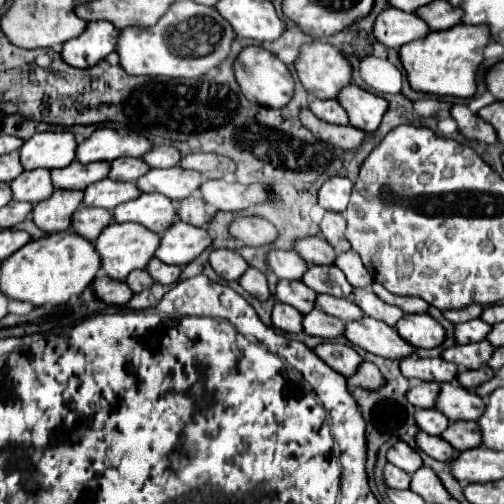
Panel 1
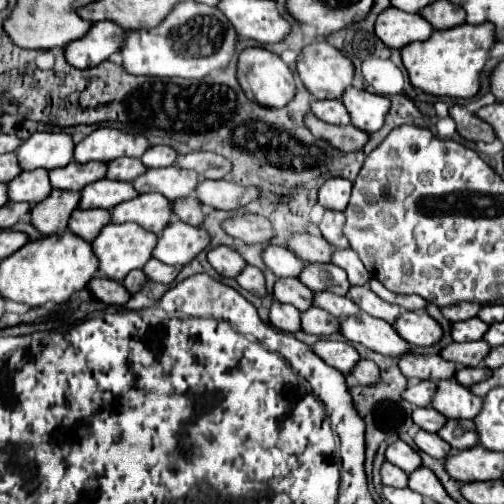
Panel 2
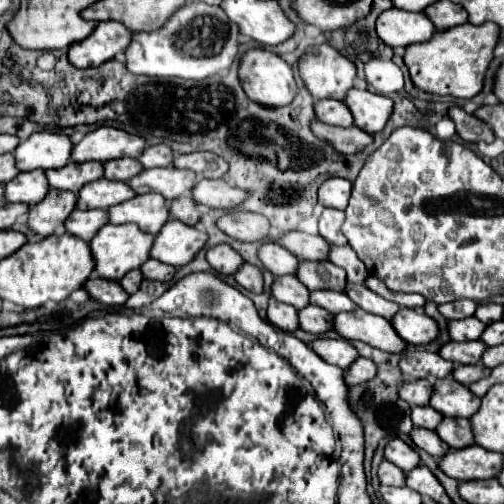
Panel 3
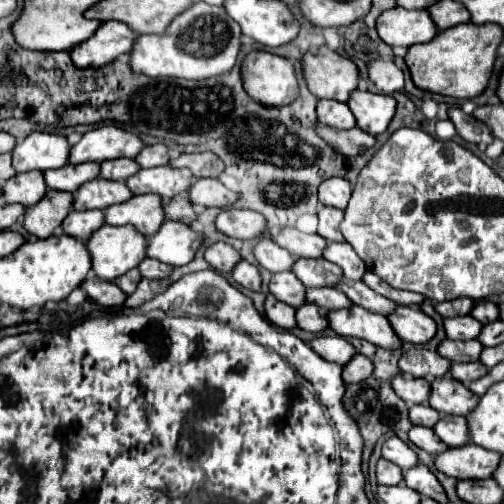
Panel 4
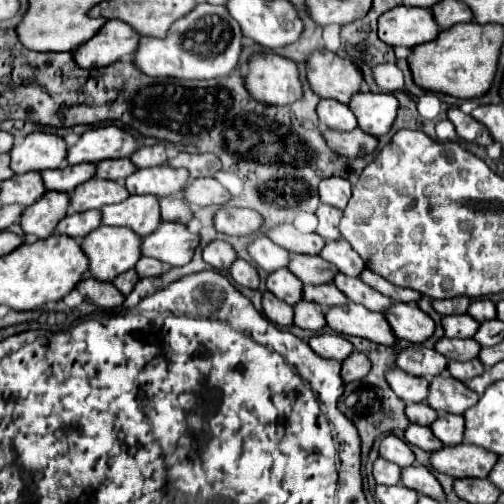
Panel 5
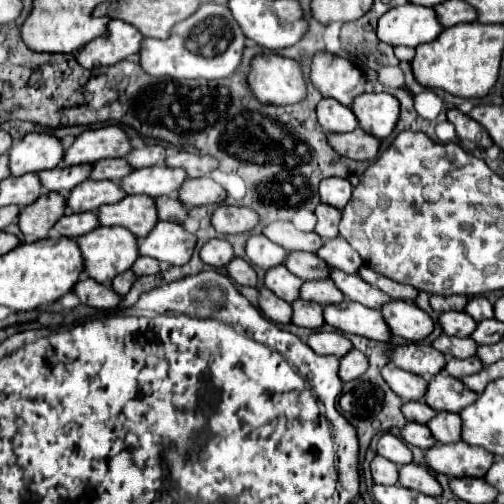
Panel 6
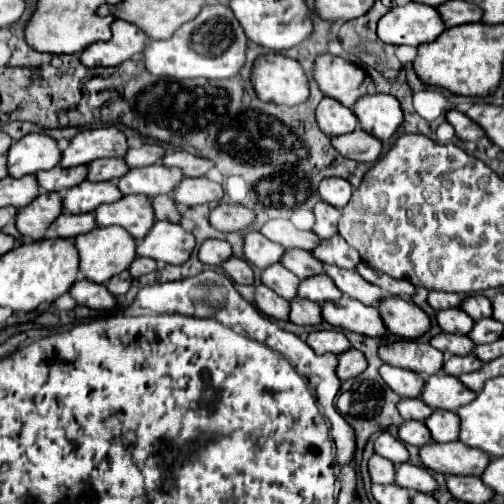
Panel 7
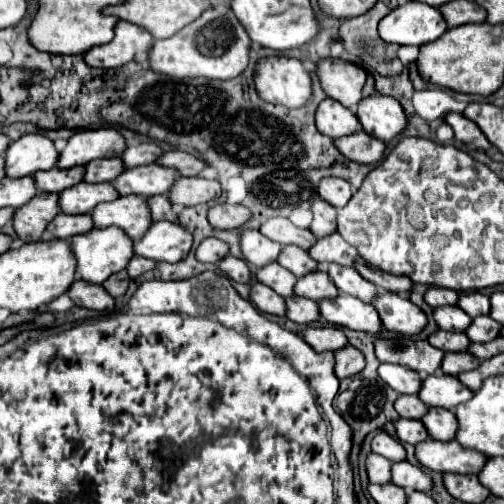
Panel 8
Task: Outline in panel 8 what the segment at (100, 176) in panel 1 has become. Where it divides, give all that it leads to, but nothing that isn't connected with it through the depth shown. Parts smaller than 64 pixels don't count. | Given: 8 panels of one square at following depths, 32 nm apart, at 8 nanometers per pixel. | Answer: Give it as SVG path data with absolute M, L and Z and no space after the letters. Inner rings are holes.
M76 166L76 168L68 168L68 170L60 170L60 168L52 168L46 172L36 172L34 180L40 192L56 192L60 194L62 190L76 186L78 182L82 182L84 178L84 166Z

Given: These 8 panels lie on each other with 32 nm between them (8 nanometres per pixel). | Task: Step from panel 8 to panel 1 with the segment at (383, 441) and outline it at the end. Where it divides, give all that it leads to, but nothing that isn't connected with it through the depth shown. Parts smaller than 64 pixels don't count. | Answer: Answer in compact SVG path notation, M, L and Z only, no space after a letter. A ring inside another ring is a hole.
M398 440L398 442L388 450L388 462L392 462L394 466L402 468L402 470L408 472L408 474L414 474L414 472L422 466L420 454L418 454L414 448L410 448L406 442L402 442L402 440Z

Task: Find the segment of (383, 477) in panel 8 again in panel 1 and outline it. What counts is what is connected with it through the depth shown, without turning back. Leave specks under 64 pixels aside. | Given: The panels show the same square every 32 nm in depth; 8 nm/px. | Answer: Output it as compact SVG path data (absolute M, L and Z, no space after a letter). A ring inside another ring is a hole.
M386 464L386 470L384 470L384 480L390 488L410 488L410 480L412 476L408 472L402 472L400 468L396 468L394 464Z

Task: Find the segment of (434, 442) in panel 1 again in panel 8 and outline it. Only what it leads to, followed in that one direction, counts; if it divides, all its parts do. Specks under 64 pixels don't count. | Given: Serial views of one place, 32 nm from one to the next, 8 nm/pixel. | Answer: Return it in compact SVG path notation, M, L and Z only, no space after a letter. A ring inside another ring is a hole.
M400 418L394 426L396 426L396 432L398 432L398 438L402 442L412 444L412 446L416 446L416 444L430 438L428 430L424 428L424 424L420 420L404 420L404 418Z

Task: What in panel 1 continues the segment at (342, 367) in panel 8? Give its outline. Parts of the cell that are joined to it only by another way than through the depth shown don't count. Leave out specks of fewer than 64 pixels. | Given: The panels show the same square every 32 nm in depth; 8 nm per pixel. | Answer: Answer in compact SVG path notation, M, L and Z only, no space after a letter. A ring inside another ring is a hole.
M362 362L362 366L358 368L354 378L348 378L348 388L366 388L366 390L378 390L380 386L384 386L384 376L380 374L380 370L370 364L370 362Z

